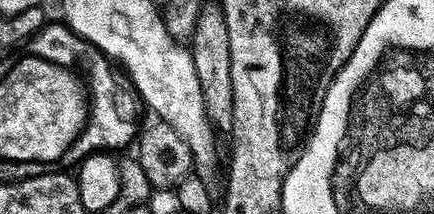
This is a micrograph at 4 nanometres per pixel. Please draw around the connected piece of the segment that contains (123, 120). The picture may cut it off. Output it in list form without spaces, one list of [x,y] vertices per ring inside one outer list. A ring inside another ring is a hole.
[[[107,62],[106,72],[91,72],[86,82],[90,95],[88,117],[82,132],[62,155],[60,162],[66,168],[77,167],[93,152],[117,152],[116,150],[126,147],[129,143],[131,145],[140,131],[141,97],[129,77],[122,75],[111,63]],[[118,84],[122,84],[122,88],[118,88]],[[118,100],[134,100],[134,104],[118,104]]]

